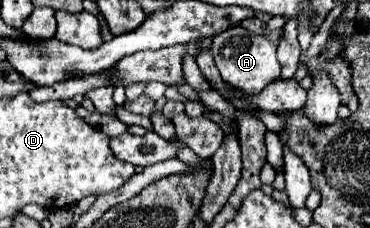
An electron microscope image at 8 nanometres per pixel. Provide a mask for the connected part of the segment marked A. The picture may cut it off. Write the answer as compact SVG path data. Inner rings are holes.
M232 27L232 29L216 35L210 51L214 55L214 61L216 61L216 67L222 75L222 79L242 93L258 95L268 83L272 83L280 77L280 63L276 59L276 45L270 43L264 35L250 33L244 27Z

